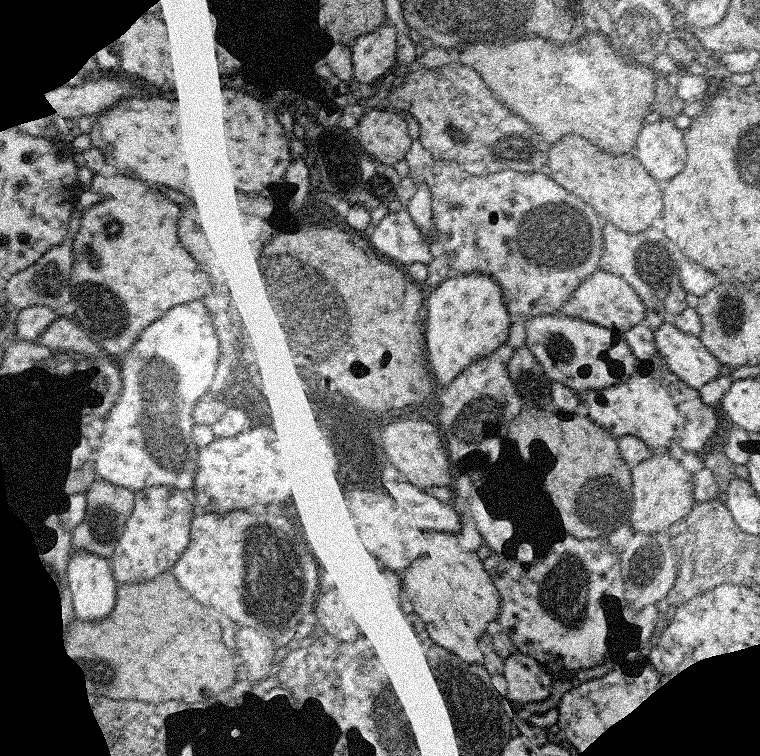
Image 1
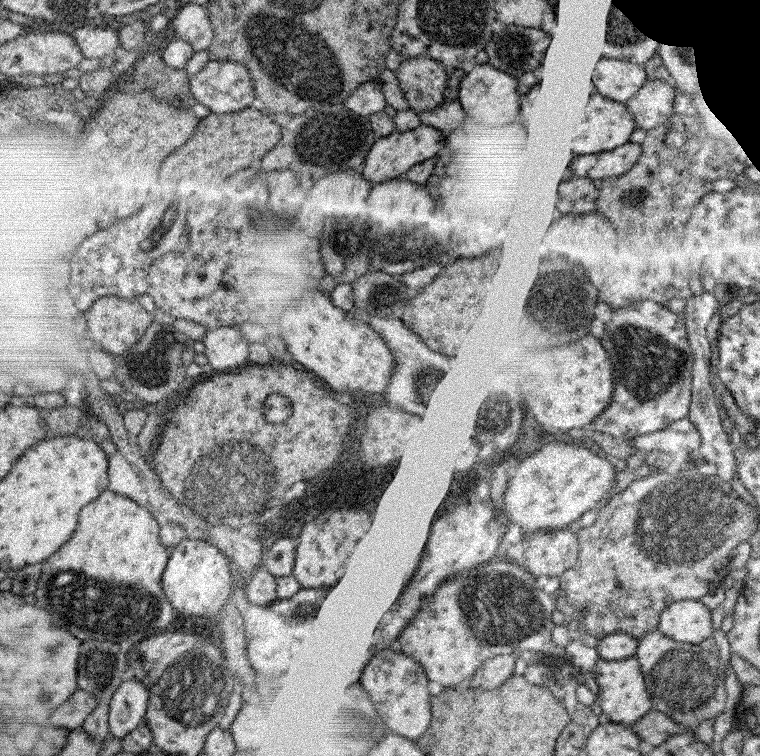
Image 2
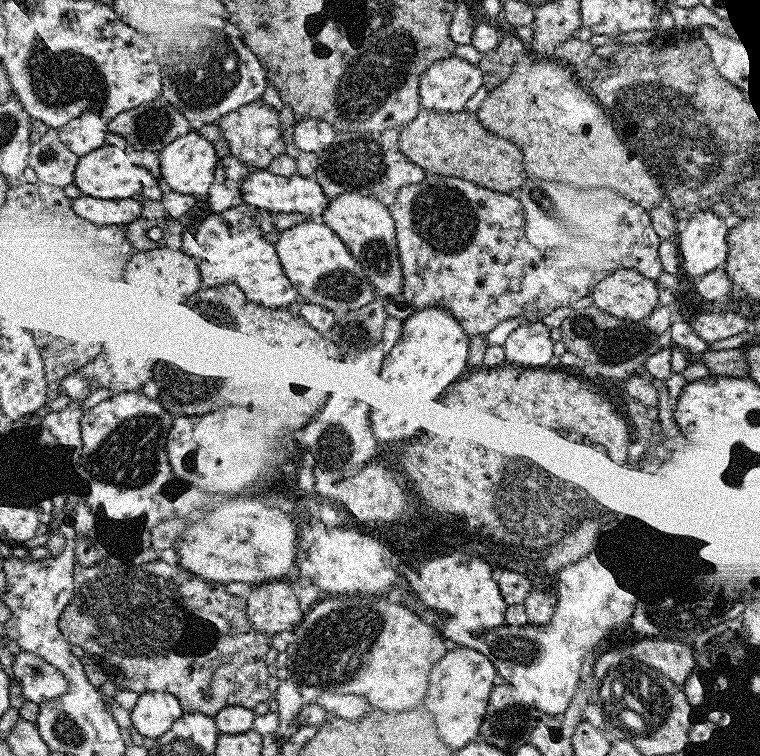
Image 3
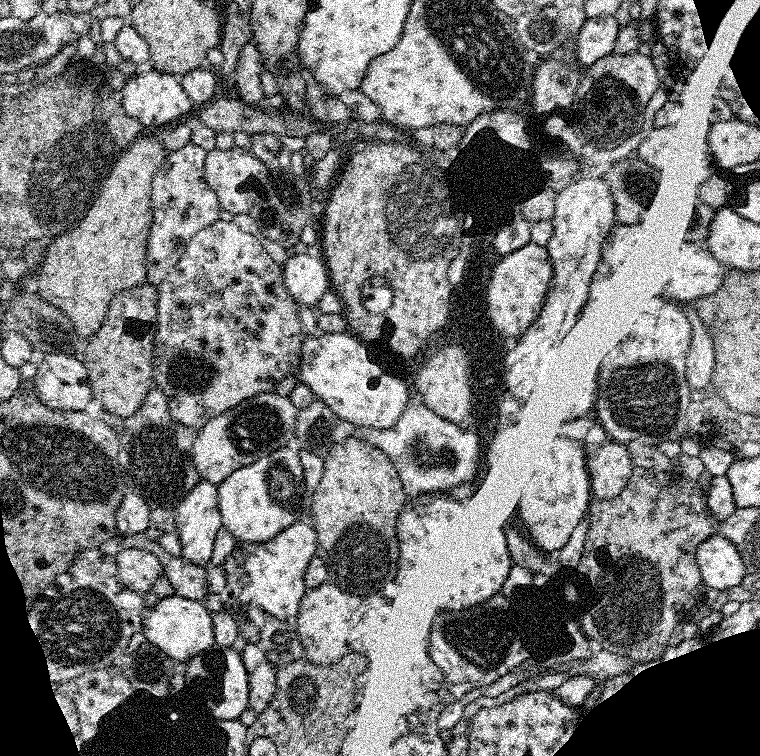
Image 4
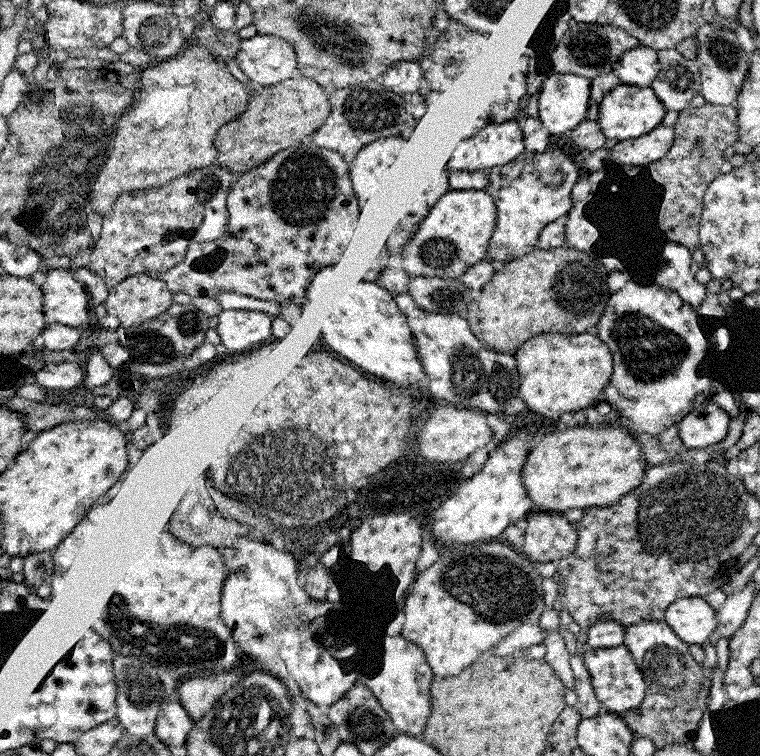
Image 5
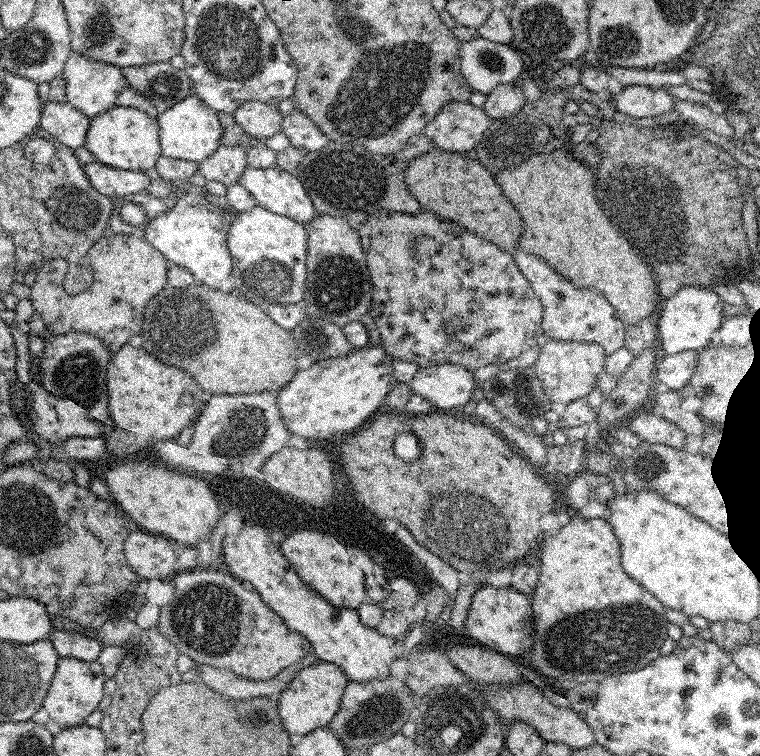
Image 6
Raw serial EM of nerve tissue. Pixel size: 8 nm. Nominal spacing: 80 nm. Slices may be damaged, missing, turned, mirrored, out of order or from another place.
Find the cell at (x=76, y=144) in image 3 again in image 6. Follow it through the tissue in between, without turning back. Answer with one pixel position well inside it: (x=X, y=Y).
(x=92, y=87)

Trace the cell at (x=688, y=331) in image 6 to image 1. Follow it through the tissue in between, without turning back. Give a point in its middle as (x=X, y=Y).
(x=372, y=56)

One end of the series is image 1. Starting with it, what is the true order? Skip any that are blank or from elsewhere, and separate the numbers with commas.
1, 5, 3, 2, 4, 6

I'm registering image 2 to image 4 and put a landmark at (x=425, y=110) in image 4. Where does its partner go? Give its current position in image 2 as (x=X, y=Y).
(x=138, y=531)

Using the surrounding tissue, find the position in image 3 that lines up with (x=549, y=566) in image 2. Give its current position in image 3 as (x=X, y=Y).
(x=280, y=624)

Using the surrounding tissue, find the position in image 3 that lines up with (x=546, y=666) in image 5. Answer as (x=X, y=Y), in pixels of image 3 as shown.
(x=300, y=736)

